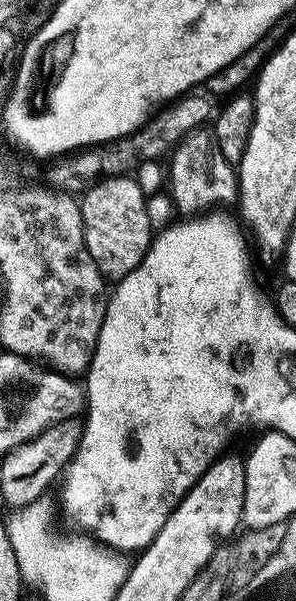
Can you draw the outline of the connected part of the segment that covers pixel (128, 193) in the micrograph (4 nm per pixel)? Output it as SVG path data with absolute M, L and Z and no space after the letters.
M130 174L105 177L89 185L82 194L80 203L88 254L92 254L92 262L96 262L100 274L107 281L123 280L129 272L136 270L136 266L140 266L150 249L152 231L150 212L146 209L148 197Z

